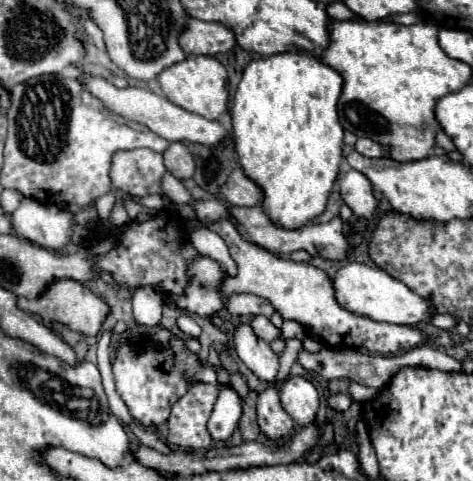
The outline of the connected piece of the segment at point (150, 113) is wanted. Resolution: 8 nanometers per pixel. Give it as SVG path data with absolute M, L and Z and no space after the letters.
M82 73L78 77L78 81L84 85L84 89L88 89L88 93L92 93L100 101L104 101L106 109L112 109L112 113L116 113L120 117L126 117L128 121L142 123L148 129L152 129L154 133L158 133L160 137L168 139L168 141L192 141L192 143L202 143L202 145L214 147L226 135L226 127L220 121L210 121L210 119L204 119L204 117L200 117L196 113L190 113L190 111L170 103L166 97L156 95L156 93L152 93L148 89L140 89L140 87L118 89L108 79L92 75L92 73Z

